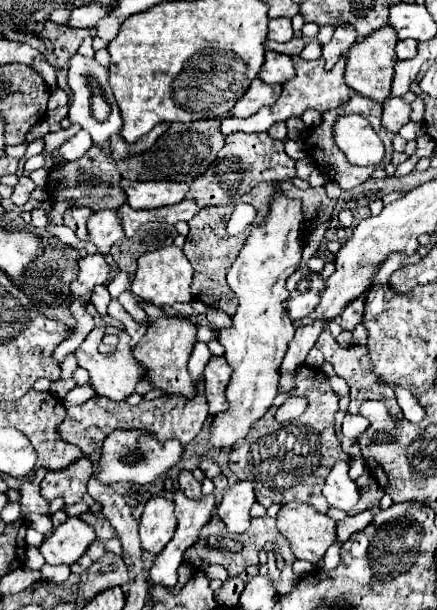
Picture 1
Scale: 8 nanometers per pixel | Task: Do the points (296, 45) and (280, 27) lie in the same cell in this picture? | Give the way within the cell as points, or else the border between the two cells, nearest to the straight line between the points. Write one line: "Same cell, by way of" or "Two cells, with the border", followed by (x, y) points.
Two cells, with the border (268, 39), (278, 43), (285, 43), (290, 42), (294, 38)

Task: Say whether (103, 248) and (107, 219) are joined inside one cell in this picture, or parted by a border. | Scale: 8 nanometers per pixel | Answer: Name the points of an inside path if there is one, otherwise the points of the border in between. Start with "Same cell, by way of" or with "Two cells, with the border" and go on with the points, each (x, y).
Same cell, by way of (103, 243)

